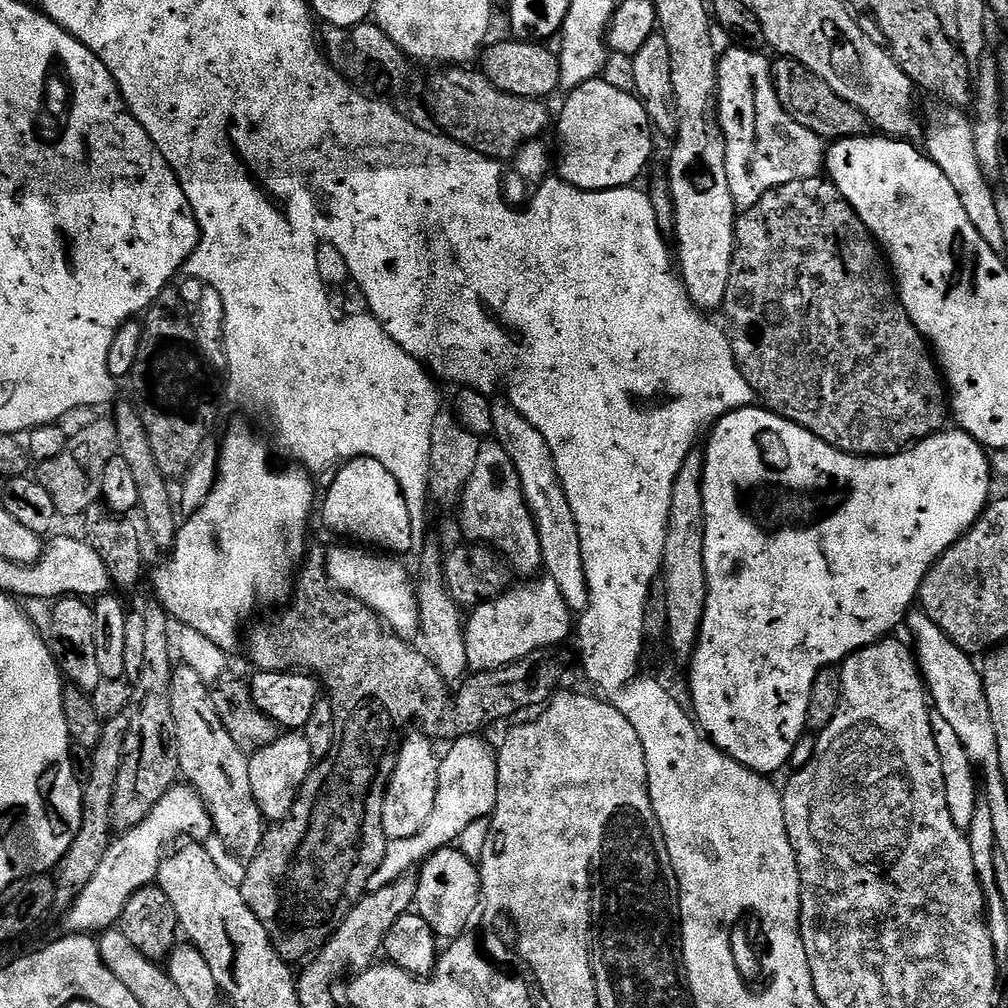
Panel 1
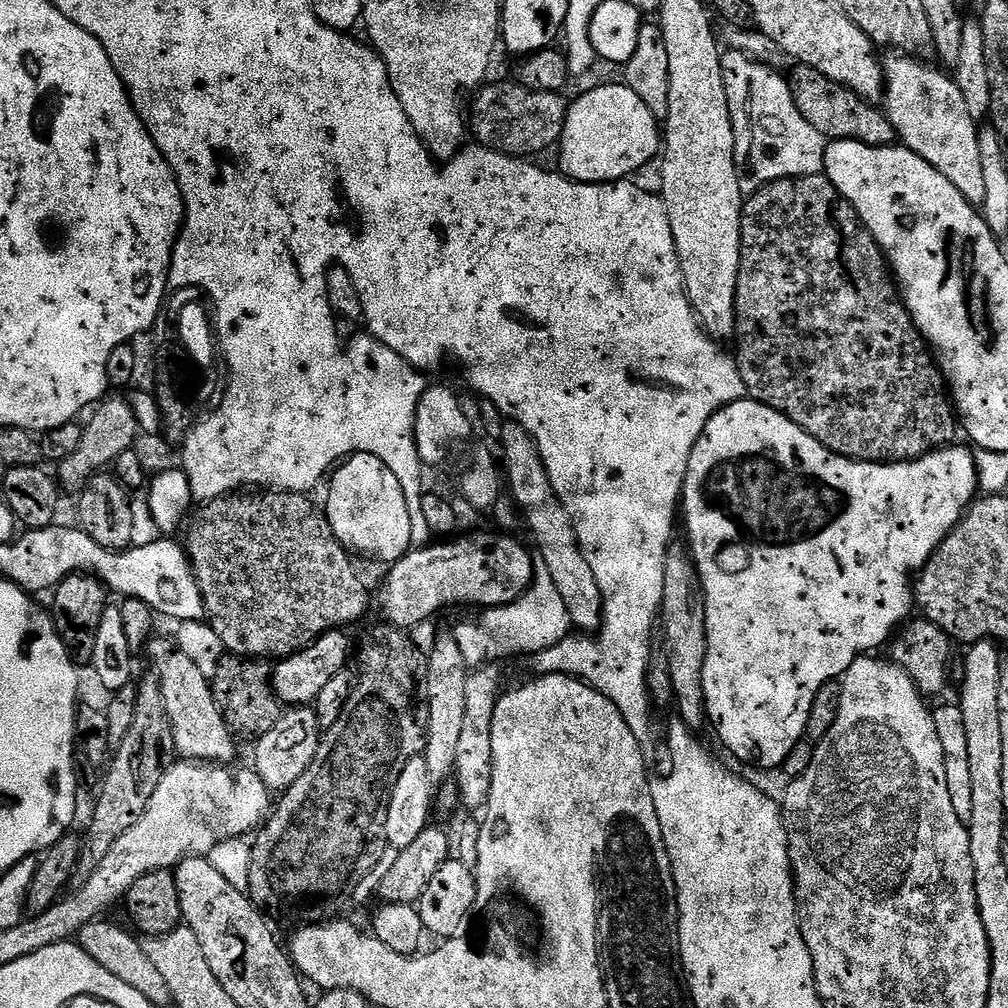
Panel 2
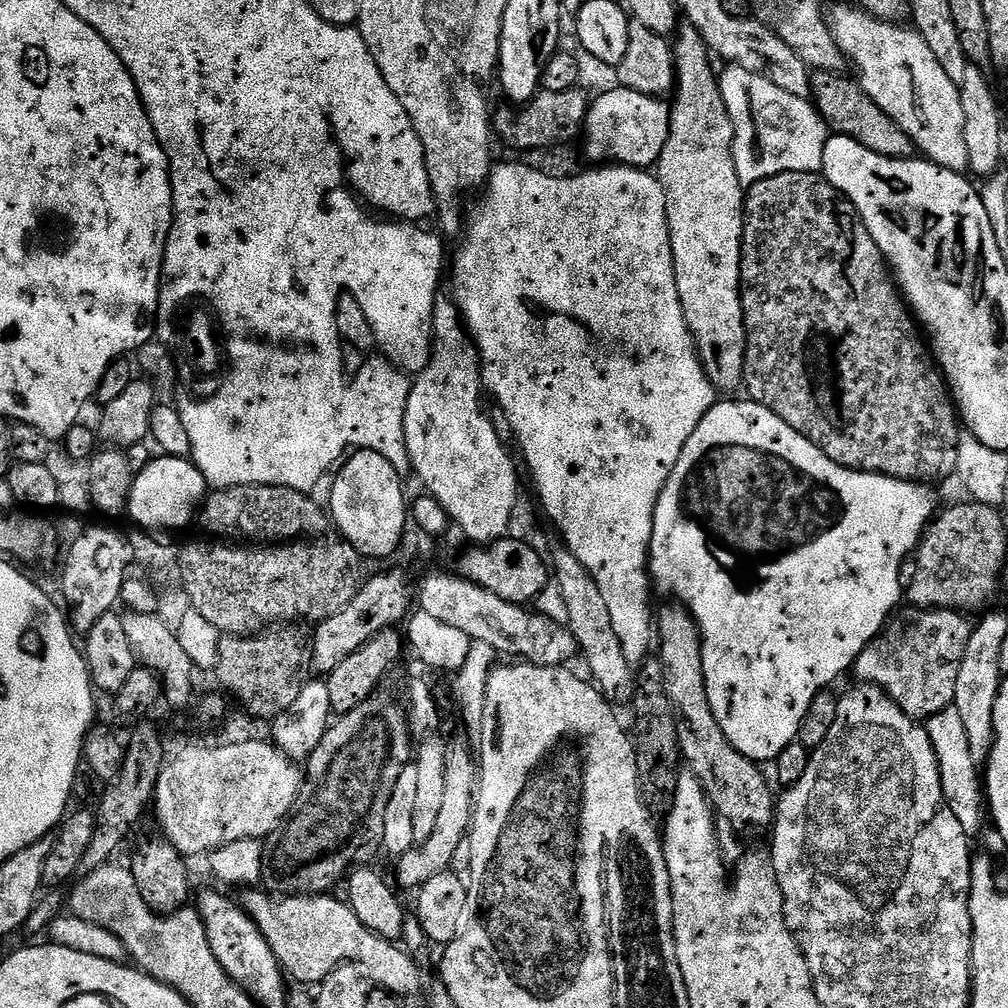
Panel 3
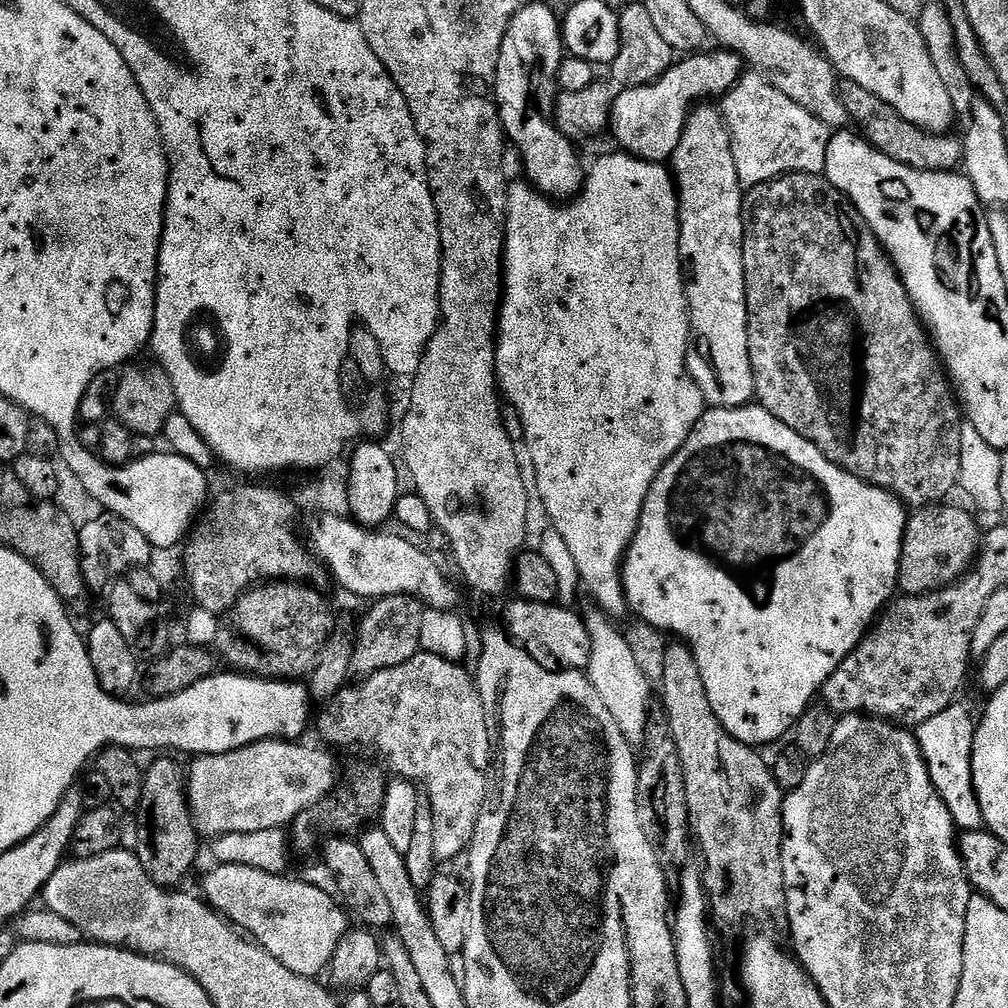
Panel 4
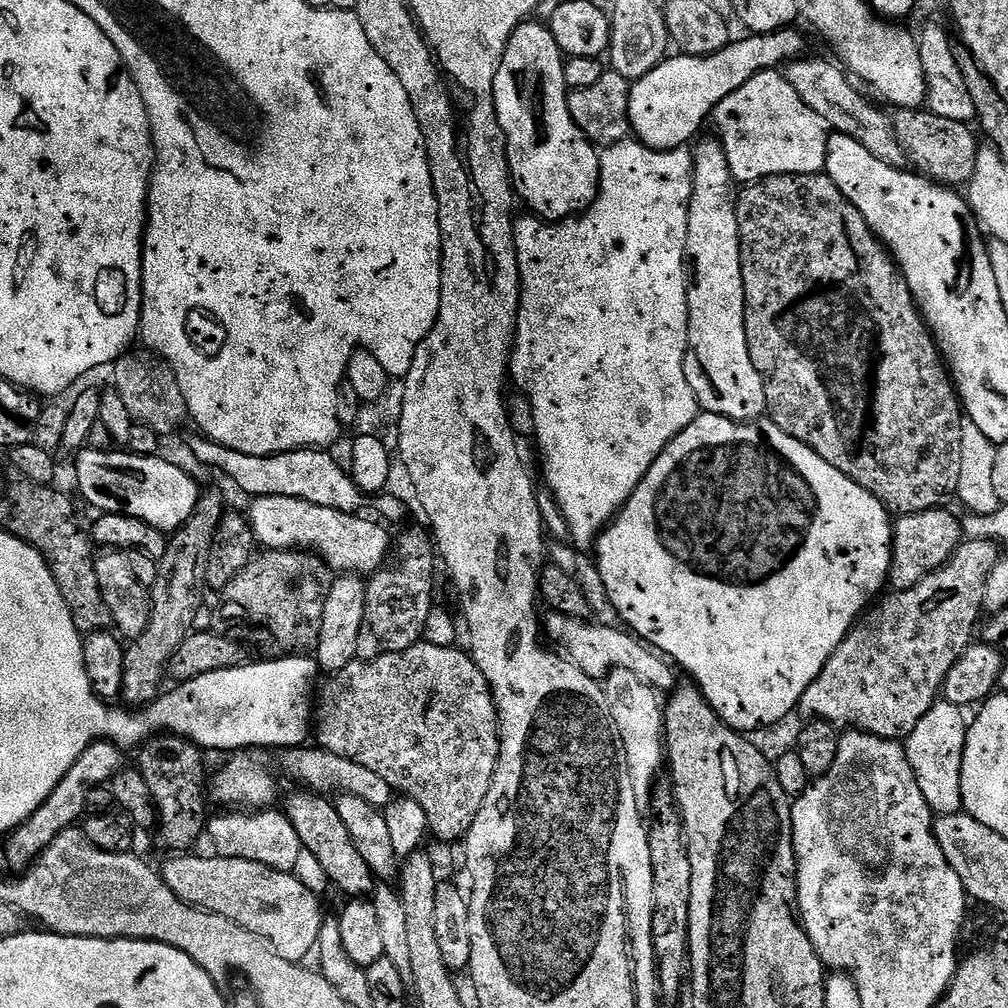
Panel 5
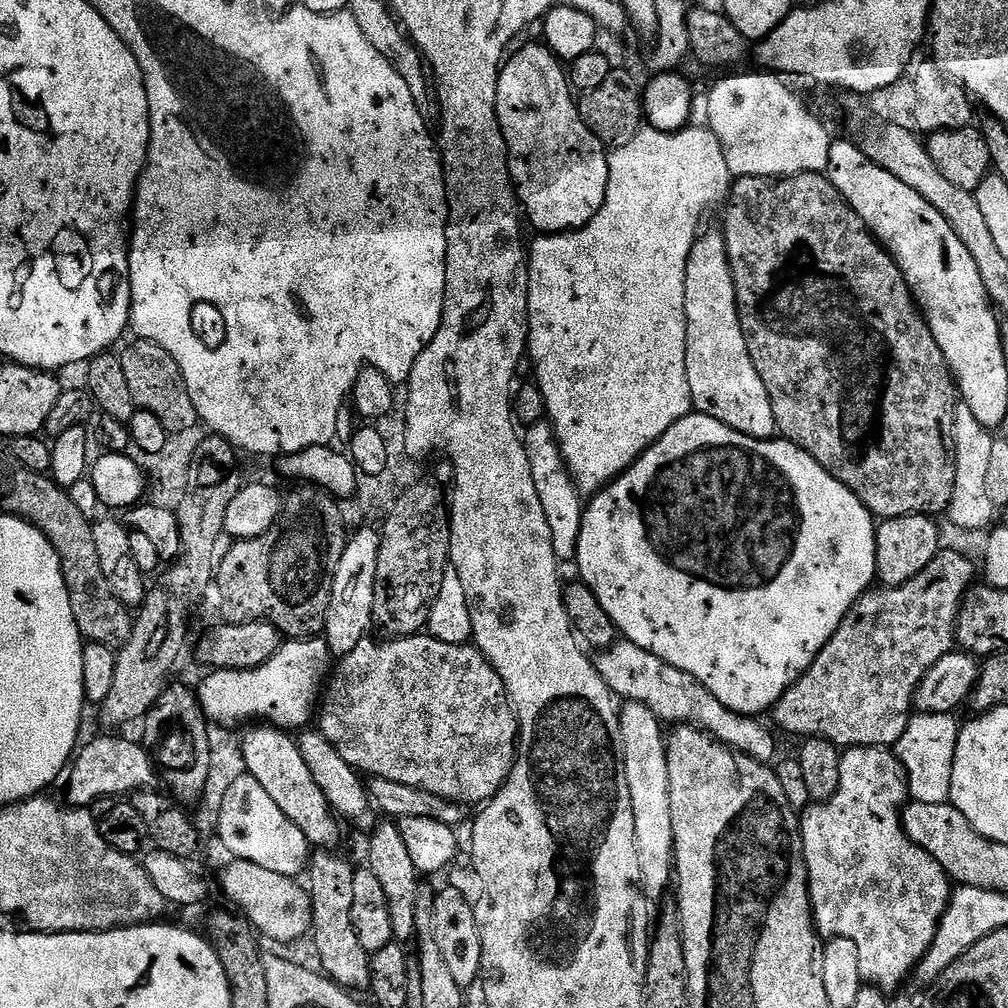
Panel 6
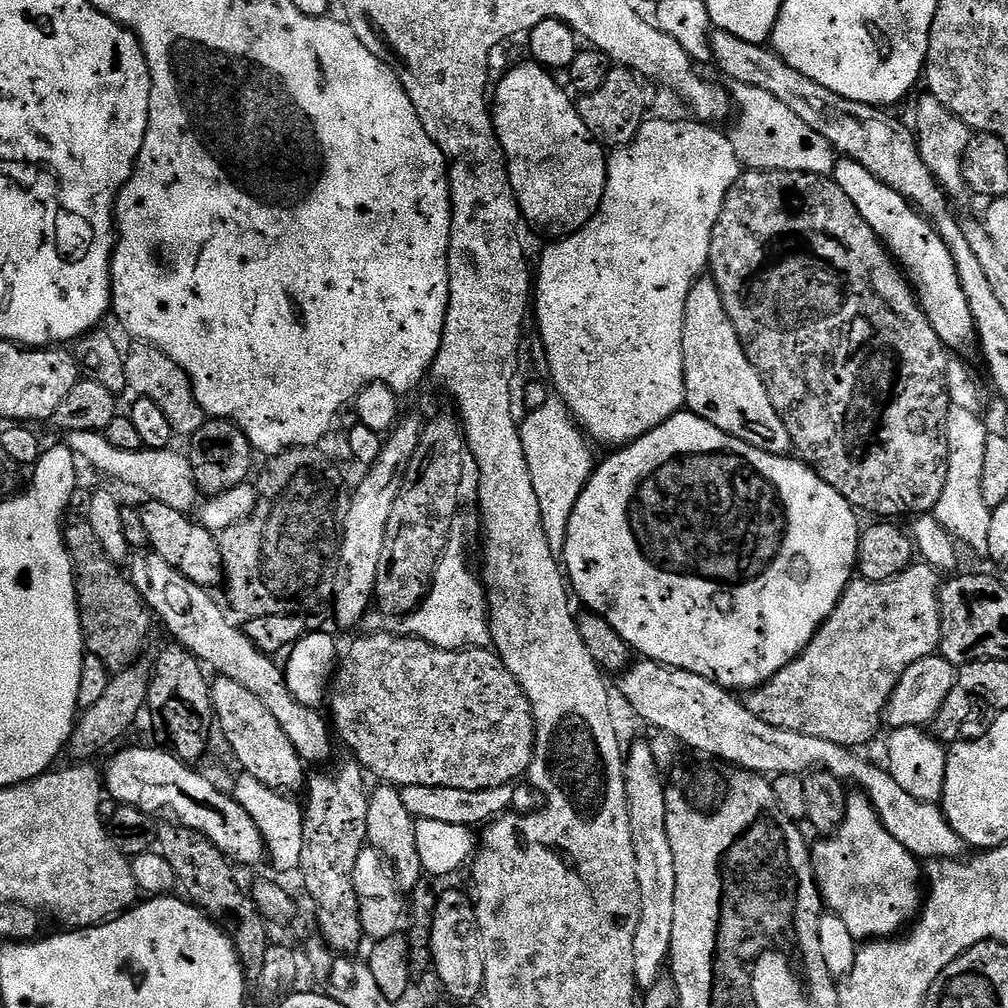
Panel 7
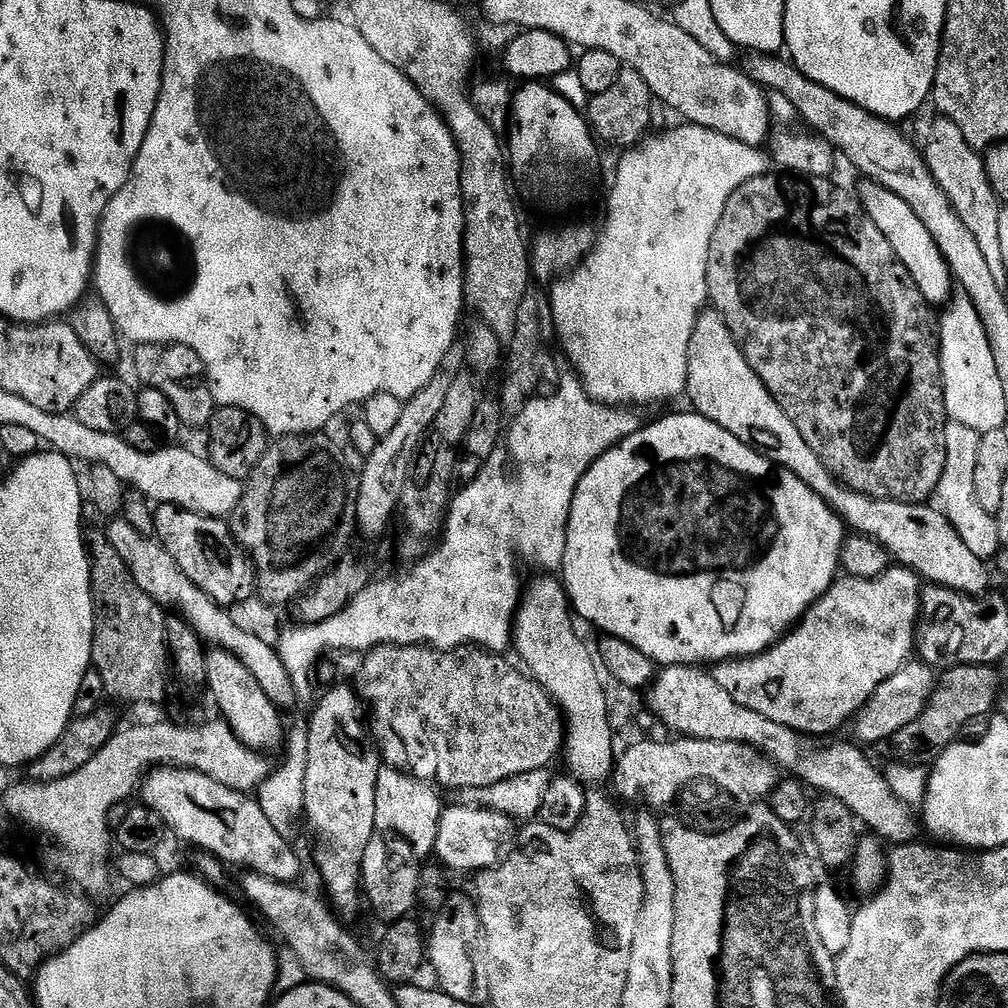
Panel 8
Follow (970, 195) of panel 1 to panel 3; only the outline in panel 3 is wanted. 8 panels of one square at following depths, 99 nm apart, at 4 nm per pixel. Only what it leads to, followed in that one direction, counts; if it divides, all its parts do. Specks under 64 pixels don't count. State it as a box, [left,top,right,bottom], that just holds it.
[828,2,969,174]

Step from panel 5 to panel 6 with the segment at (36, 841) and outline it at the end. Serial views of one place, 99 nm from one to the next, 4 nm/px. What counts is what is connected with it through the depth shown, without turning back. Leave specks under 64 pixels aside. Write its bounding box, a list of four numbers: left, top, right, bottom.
[66,734,158,808]

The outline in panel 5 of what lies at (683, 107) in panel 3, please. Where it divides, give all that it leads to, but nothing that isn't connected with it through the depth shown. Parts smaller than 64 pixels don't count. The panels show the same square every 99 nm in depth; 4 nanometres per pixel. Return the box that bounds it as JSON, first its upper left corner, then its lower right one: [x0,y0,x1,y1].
[684,144,768,422]

